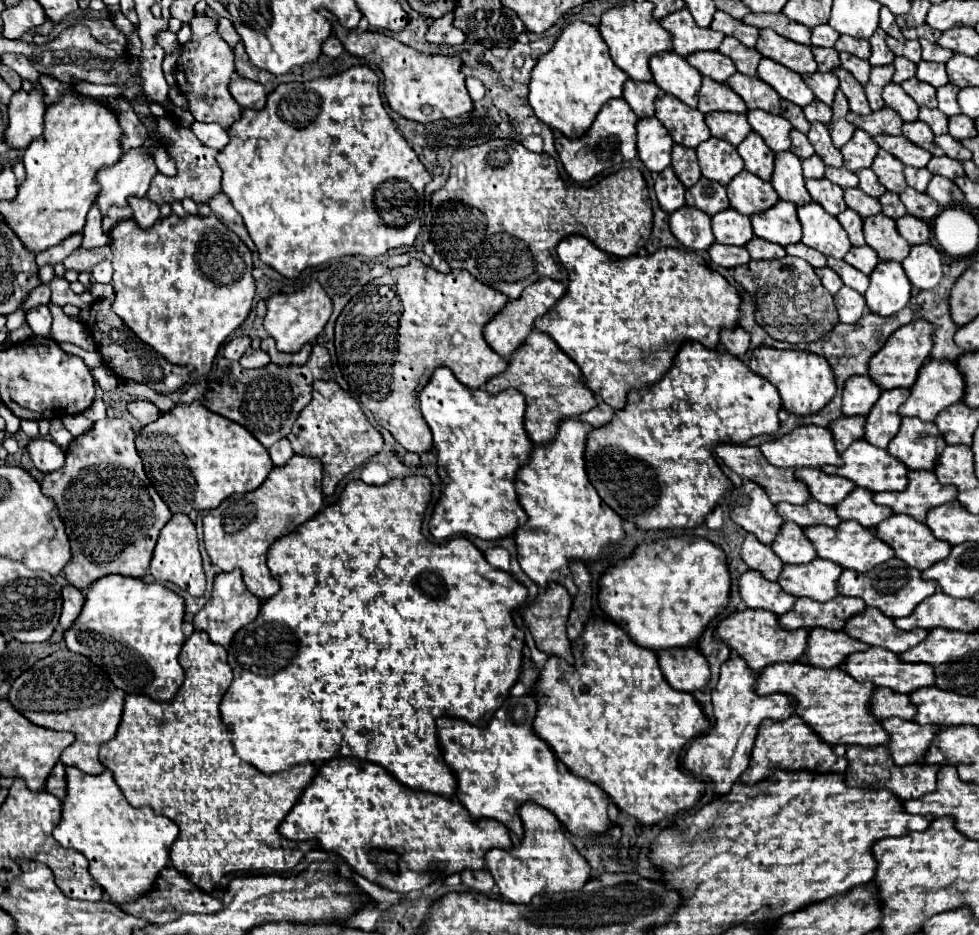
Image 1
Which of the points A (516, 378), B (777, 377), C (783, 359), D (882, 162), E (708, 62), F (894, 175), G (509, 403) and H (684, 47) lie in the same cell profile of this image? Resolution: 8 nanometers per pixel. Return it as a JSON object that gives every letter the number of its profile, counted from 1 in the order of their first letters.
{"A":1,"B":2,"C":2,"D":3,"E":4,"F":3,"G":5,"H":6}

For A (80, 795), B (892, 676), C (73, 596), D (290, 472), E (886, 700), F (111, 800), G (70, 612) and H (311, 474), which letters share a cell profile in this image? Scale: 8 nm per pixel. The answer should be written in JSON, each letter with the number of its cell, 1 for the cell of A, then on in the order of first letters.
{"A":1,"B":2,"C":3,"D":4,"E":5,"F":1,"G":3,"H":4}

